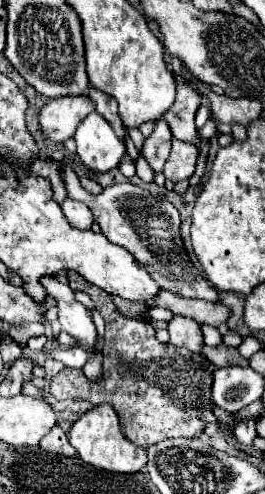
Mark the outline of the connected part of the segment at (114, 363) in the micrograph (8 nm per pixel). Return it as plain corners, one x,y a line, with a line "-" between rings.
89,295
89,297
93,299
95,307
101,311
101,315
105,319
103,379
99,383
93,383
93,381
87,381
83,377
81,369
65,369
51,379
49,389
51,389
51,395
55,399
59,399
59,401
63,401
63,399
87,399
93,405
109,403
121,417
121,427
123,427
125,437
129,441
137,443
139,447
147,447
147,445
159,443
159,441
169,439
169,437
195,437
195,435
203,433
203,427
207,423
217,423
217,419
213,419
213,413
209,411
213,367
205,357
193,355
185,349
175,349
171,345
159,343
155,337
153,325
149,325
145,321
123,317
117,311
111,295

